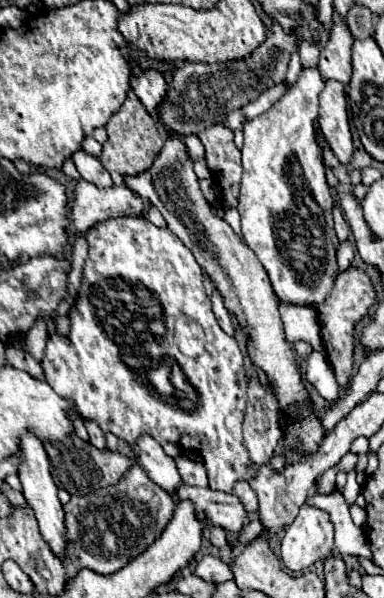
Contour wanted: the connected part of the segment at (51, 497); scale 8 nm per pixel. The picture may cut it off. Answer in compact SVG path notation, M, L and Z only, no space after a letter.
M30 433L22 439L20 443L20 471L18 471L18 477L22 481L22 493L28 501L28 505L34 509L36 513L36 519L38 519L38 527L40 527L40 535L42 539L48 543L50 551L64 559L64 551L66 551L66 527L64 527L64 509L62 509L62 503L58 499L58 487L52 479L52 473L50 473L50 461L48 461L48 455L44 451L44 445L40 439L32 437Z

